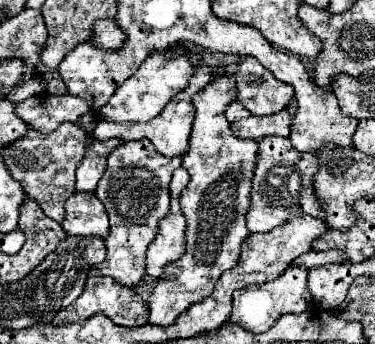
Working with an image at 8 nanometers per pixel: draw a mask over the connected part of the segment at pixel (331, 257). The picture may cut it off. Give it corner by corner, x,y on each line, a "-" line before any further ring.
330,249
330,251
308,251
308,253
302,253
298,259
294,259
294,265
300,265
300,267
320,267
320,265
328,265
328,263
346,263
346,255
342,251
336,251
336,249

